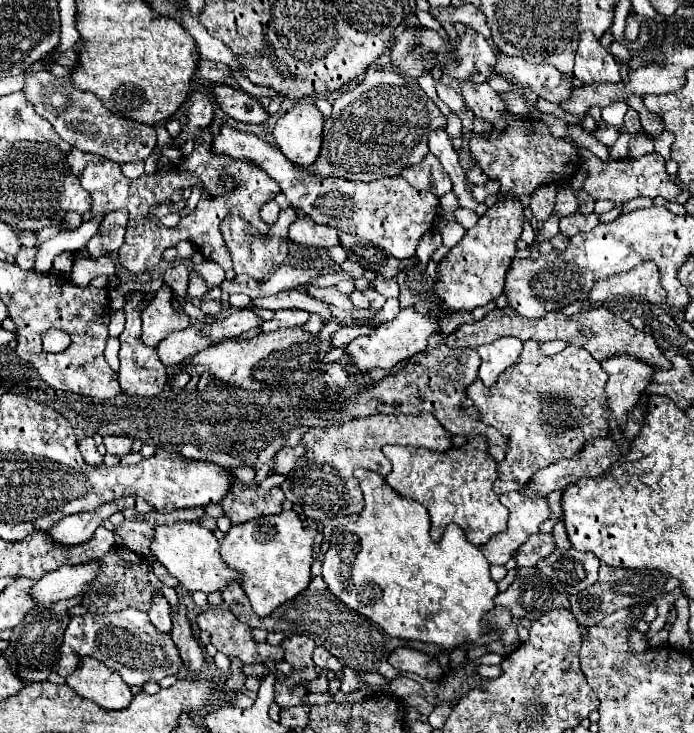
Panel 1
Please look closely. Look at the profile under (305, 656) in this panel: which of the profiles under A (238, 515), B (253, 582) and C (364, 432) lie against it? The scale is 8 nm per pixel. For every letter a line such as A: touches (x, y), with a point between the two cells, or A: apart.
A: apart
B: apart
C: apart

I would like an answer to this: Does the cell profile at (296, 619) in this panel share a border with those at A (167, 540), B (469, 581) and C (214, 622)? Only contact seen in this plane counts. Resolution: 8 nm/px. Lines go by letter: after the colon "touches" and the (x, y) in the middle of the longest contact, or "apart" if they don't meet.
A: touches (228, 583)
B: touches (359, 612)
C: touches (237, 617)

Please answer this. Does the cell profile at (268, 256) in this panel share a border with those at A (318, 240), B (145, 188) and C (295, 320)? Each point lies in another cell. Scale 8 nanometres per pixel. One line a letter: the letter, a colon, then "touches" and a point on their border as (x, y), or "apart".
A: touches (289, 228)
B: touches (248, 224)
C: apart

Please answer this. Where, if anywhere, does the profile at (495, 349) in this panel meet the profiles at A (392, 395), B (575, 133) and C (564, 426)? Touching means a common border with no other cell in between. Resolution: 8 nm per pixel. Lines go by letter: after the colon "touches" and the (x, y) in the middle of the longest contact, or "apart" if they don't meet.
A: touches (480, 363)
B: apart
C: touches (504, 371)

